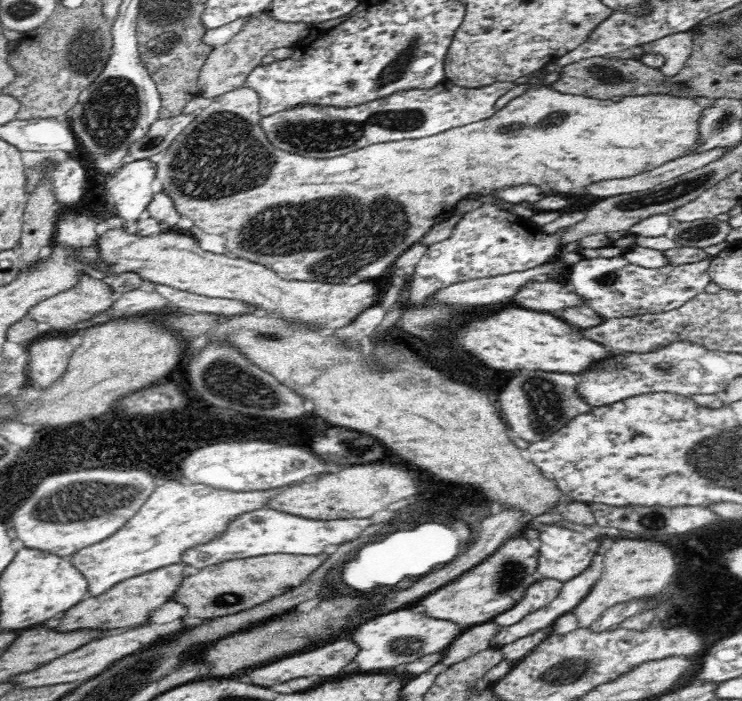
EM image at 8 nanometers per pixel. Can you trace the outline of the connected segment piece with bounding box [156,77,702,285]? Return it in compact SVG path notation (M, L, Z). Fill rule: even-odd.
M532 77L527 83L530 88L522 94L516 96L514 100L505 105L496 114L486 120L479 120L475 123L467 124L458 128L450 128L446 132L417 139L404 139L390 142L380 142L371 146L360 148L348 155L334 156L328 159L314 159L311 157L291 154L282 149L273 146L266 138L266 133L260 125L262 115L259 111L258 93L250 87L240 87L236 90L225 92L216 98L212 98L210 105L196 113L196 118L180 132L172 141L172 145L166 150L166 155L157 164L157 187L162 189L172 200L178 210L178 214L188 216L196 228L204 230L206 234L218 234L226 238L226 248L234 252L236 257L244 260L252 260L258 264L263 264L272 269L279 278L283 280L317 281L330 284L358 284L364 280L378 278L390 268L392 262L404 253L412 244L421 242L421 238L434 226L440 224L448 216L454 216L452 210L456 210L456 202L468 198L470 194L482 194L488 196L492 192L498 192L508 186L519 186L522 184L534 184L542 188L545 196L554 196L558 194L570 194L570 196L582 196L586 194L586 184L594 184L600 180L614 180L614 178L630 178L634 174L646 172L659 168L666 162L683 158L691 155L693 149L697 148L698 142L698 118L702 116L702 107L695 103L694 99L684 98L683 96L670 96L669 94L638 94L638 96L624 96L615 100L600 100L592 97L580 97L574 94L564 94L558 92L550 84L541 84L542 77ZM196 164L204 172L196 172Z

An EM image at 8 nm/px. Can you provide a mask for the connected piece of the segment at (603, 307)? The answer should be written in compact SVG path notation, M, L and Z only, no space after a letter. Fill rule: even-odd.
M622 255L612 258L591 258L582 259L576 264L569 266L568 274L563 278L562 283L568 290L580 295L584 299L584 304L598 315L605 319L631 317L641 314L660 314L675 308L680 308L688 300L704 293L705 289L711 284L710 268L711 259L698 260L690 264L668 264L662 268L642 268L628 262Z

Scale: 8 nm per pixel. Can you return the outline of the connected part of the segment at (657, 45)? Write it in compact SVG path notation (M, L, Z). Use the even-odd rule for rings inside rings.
M692 31L664 36L654 42L641 44L643 54L660 54L666 59L659 68L662 75L676 76L687 64L694 45Z

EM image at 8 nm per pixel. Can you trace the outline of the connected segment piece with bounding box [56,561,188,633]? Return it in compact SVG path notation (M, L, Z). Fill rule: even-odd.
M182 561L176 564L171 564L167 567L162 567L142 575L138 575L119 583L110 590L104 592L104 596L96 596L96 598L88 598L80 604L76 604L74 608L70 608L60 626L56 630L60 632L72 632L88 628L88 630L100 630L107 632L110 630L118 630L120 628L134 628L142 626L149 620L148 614L154 612L156 608L162 606L165 602L170 601L170 598L176 594L176 588L180 588L182 580L186 577L184 570L188 565Z

